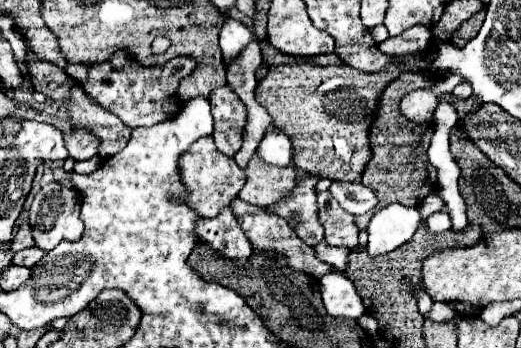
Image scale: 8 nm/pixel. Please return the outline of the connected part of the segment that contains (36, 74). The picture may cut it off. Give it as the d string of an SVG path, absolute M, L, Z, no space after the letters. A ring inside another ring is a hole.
M26 47L26 53L26 67L34 89L50 99L68 99L76 81L70 79L58 65L50 61L38 61L40 57L32 57L32 49Z

